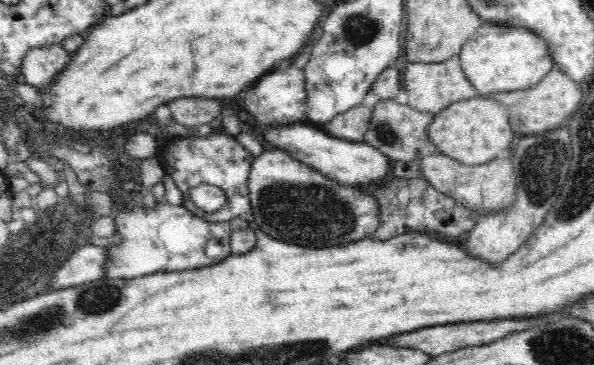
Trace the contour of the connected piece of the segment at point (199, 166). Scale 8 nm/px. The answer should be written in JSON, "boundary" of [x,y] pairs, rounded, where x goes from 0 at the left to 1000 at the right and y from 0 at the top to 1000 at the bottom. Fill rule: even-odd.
{"boundary":[[[367,353],[359,356],[354,370],[347,373],[333,373],[332,367],[320,375],[290,373],[279,386],[278,397],[266,408],[263,422],[273,427],[276,466],[293,490],[293,501],[306,526],[305,562],[327,589],[352,608],[387,605],[387,600],[397,595],[416,608],[428,603],[418,493],[429,422],[411,405],[397,378],[375,367]],[[340,504],[362,507],[380,526],[377,567],[360,584],[350,584],[327,562],[327,553],[320,545],[318,523]]]}

